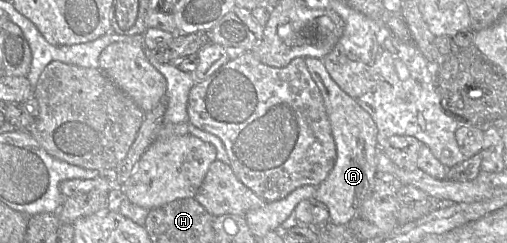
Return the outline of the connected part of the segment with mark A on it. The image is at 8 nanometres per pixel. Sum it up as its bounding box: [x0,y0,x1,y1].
[304,57,377,224]

